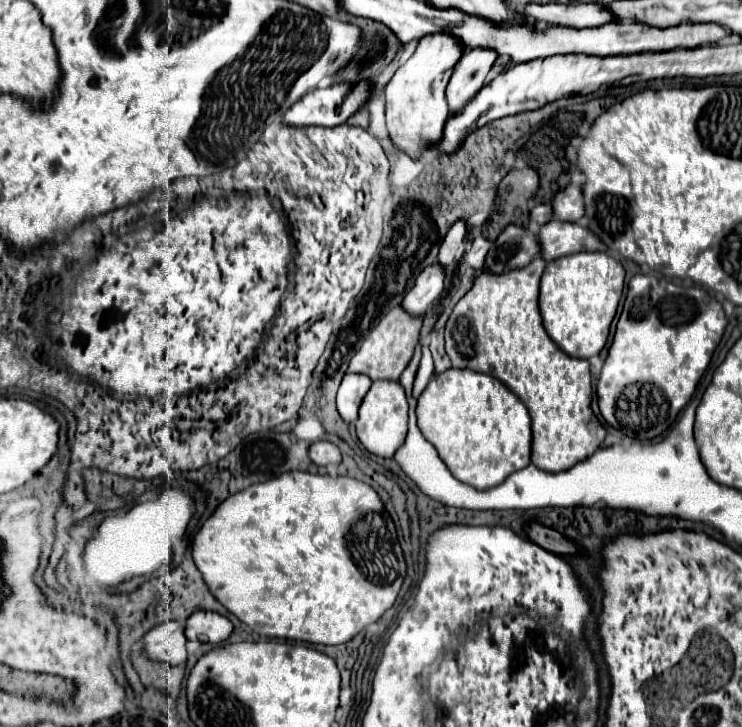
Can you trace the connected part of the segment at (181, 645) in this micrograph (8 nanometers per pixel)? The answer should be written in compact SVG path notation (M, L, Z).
M166 621L150 629L142 639L142 651L148 659L180 665L186 661L186 635L184 623Z

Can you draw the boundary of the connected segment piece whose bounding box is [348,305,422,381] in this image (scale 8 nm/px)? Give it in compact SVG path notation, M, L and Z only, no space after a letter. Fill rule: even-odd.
M402 305L390 309L382 317L382 321L372 329L368 339L358 349L358 353L352 357L348 373L364 373L372 381L376 381L376 379L398 379L400 373L410 363L414 347L418 343L418 325L422 325L422 317L410 315Z

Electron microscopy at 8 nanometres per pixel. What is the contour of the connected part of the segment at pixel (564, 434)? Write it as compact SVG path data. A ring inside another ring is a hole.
M536 257L524 269L514 269L502 275L488 271L480 273L474 279L472 289L458 301L446 323L446 353L452 361L452 367L488 373L508 385L526 403L532 417L532 463L544 471L558 473L588 459L604 441L606 431L590 409L590 363L584 359L568 357L560 347L556 347L542 325L538 309L538 287L544 267L544 257Z

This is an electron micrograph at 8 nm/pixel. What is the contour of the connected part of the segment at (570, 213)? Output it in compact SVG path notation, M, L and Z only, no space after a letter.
M570 185L554 197L556 217L562 221L578 221L584 217L584 201L582 201L582 185Z

